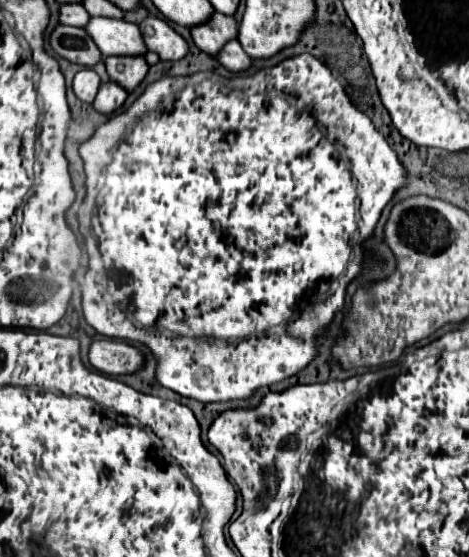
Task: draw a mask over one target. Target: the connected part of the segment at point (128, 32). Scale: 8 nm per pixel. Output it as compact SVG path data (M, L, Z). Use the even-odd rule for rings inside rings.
M93 17L85 27L93 37L103 57L109 55L145 55L147 45L143 45L143 35L135 23L125 19L109 19L109 17Z

